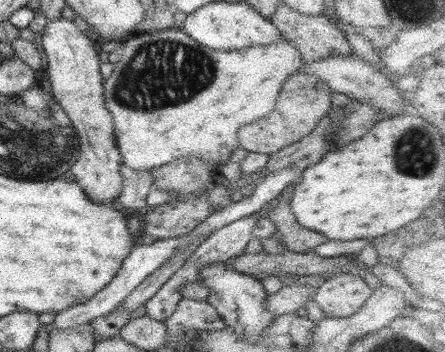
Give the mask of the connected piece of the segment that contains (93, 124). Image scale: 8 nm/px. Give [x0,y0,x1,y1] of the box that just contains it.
[41,16,123,206]

